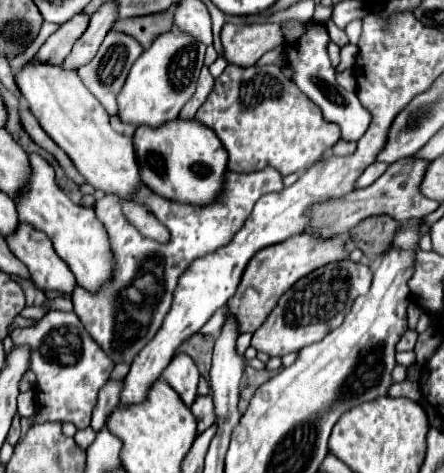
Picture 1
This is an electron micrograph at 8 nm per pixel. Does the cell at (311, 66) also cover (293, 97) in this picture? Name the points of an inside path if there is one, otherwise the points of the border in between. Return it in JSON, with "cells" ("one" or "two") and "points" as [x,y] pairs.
{"cells":"two","points":[[291,79],[302,90],[302,93],[305,93],[318,105],[327,122],[338,125],[341,129],[341,138]]}

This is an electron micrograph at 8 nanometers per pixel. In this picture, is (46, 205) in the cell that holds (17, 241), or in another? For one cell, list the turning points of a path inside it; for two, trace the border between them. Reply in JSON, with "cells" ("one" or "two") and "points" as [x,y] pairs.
{"cells":"two","points":[[19,222],[29,223],[32,227],[46,233],[58,257],[61,257],[62,261],[66,262],[68,269],[74,274],[77,284]]}

